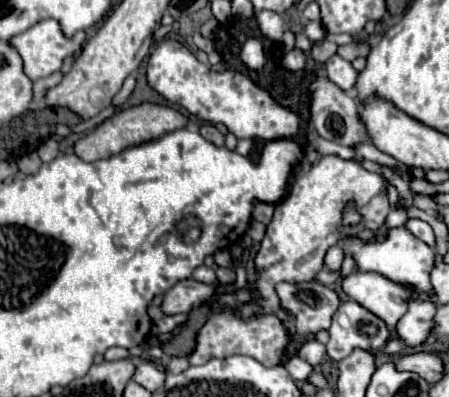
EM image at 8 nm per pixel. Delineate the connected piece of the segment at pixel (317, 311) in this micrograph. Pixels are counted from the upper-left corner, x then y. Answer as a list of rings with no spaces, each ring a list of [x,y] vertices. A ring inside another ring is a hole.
[[[281,282],[277,284],[277,294],[281,304],[295,316],[295,330],[301,336],[328,330],[340,304],[338,295],[319,282]]]

